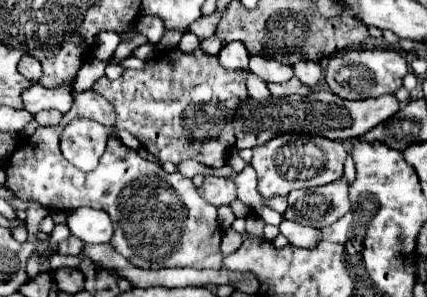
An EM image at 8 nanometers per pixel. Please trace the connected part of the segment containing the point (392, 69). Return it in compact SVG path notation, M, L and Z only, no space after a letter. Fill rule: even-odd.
M341 50L327 58L325 62L325 82L329 90L341 98L347 100L365 100L365 98L377 98L383 94L395 94L397 88L401 88L403 76L409 72L407 60L393 52L393 50Z

